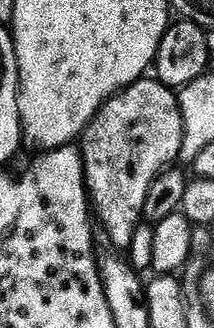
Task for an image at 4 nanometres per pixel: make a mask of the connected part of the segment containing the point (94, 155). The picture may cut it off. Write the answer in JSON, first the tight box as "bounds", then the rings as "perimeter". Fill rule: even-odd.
{"bounds":[81,79,183,249],"perimeter":[[[140,79],[108,99],[81,137],[83,168],[94,216],[103,224],[108,239],[119,249],[127,249],[134,243],[135,232],[144,220],[143,209],[150,189],[164,170],[180,160],[183,152],[183,113],[179,109],[176,90],[162,85],[157,79],[147,80]]]}

